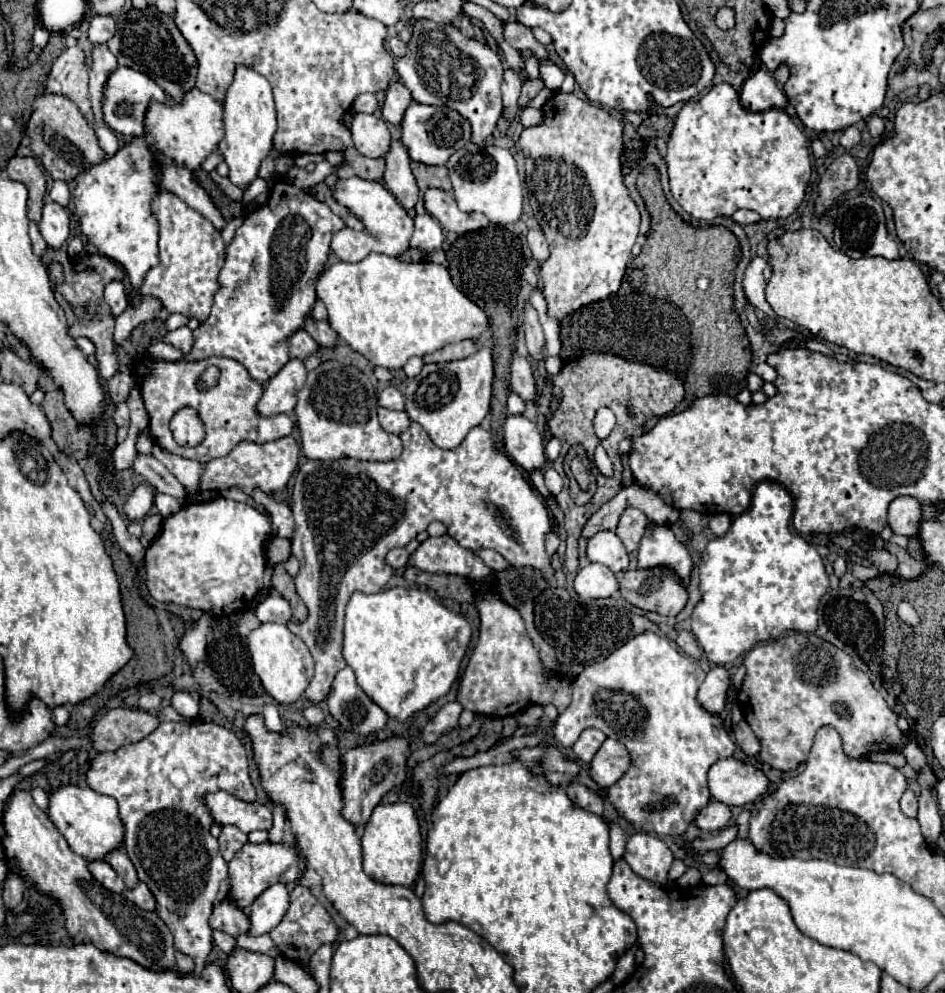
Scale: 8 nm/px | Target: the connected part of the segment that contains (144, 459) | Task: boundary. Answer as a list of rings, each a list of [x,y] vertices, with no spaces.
[[[136,454],[132,468],[136,470],[136,474],[140,474],[148,484],[152,484],[158,492],[182,498],[186,496],[186,488],[166,470],[164,464],[160,464],[154,456],[144,456],[144,454]]]

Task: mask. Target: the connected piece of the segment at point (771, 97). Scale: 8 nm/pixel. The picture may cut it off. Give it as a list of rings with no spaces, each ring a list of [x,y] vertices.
[[[758,70],[756,74],[752,74],[744,82],[744,86],[740,90],[740,102],[748,110],[762,112],[762,110],[768,110],[768,108],[786,108],[788,98],[778,88],[772,74]]]

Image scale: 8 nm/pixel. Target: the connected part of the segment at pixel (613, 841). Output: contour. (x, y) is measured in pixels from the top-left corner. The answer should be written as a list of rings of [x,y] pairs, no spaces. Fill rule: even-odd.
[[[610,822],[608,826],[610,826],[610,852],[612,852],[614,860],[618,860],[618,858],[622,858],[622,854],[626,850],[628,838],[626,838],[626,832],[620,828],[620,824]]]

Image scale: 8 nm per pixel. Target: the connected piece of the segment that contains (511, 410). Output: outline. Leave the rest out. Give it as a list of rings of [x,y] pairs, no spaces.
[[[510,394],[508,396],[508,414],[512,414],[512,416],[516,416],[516,414],[522,414],[526,410],[526,404],[524,404],[524,400],[518,396],[518,394]]]

